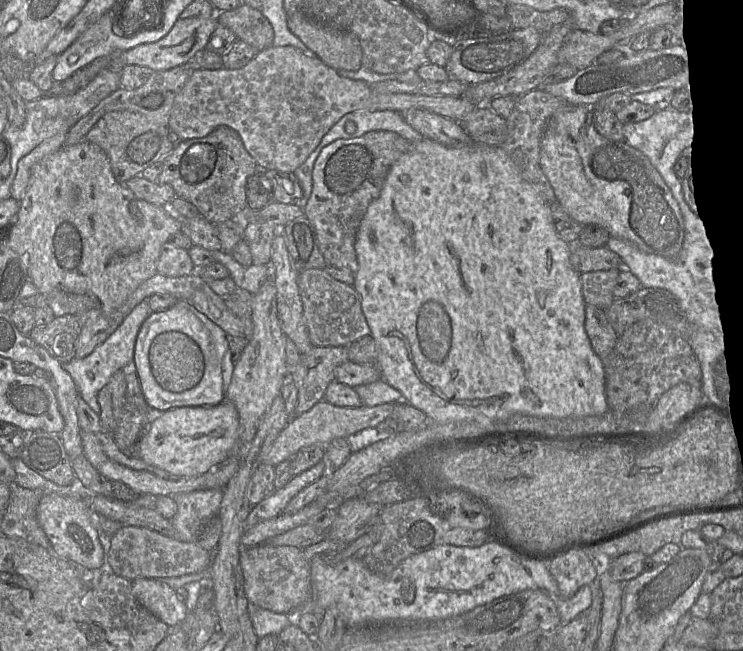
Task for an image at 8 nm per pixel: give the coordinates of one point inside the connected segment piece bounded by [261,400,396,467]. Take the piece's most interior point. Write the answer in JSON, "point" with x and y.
{"point":[324,422]}

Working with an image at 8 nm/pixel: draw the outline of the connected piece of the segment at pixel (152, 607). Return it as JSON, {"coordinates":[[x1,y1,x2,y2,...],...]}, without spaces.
{"coordinates":[[157,579,133,580,132,594,143,607,170,628,179,626,189,613,176,591]]}

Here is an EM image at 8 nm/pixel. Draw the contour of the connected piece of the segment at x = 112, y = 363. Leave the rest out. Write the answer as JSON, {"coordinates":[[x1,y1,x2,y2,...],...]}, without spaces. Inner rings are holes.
{"coordinates":[[147,299,136,305,131,312,124,318,121,324,98,345,88,356,62,364,64,370,73,379,78,395,89,405,89,407,100,413,100,406,97,400,98,392,109,382,112,375,122,370,128,363,133,362,135,342,138,332,143,322,152,313]]}

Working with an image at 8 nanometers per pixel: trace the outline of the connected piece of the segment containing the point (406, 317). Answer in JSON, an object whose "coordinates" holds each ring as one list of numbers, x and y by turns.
{"coordinates":[[429,138,410,143,408,151,391,166,379,197,368,206,355,241,358,270,353,286,361,295,362,311,376,341,382,379,401,392,406,403,423,411,430,422,439,424,457,421,492,423,514,414,565,418,606,413,609,406,605,370,585,331,586,303,581,277,570,261,573,245,557,234,552,205,523,178,500,146,475,143,448,147]]}

